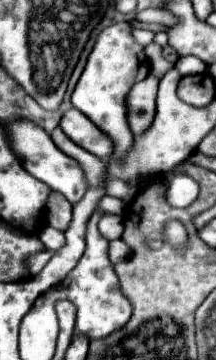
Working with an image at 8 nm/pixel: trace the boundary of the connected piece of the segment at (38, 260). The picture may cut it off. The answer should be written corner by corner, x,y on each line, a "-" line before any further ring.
42,251
42,253
30,255
30,257
26,259
26,263
28,263
28,271
30,271
32,275
40,273
40,271
42,271
42,267
50,261
50,257
52,257
52,255
54,255
54,251

